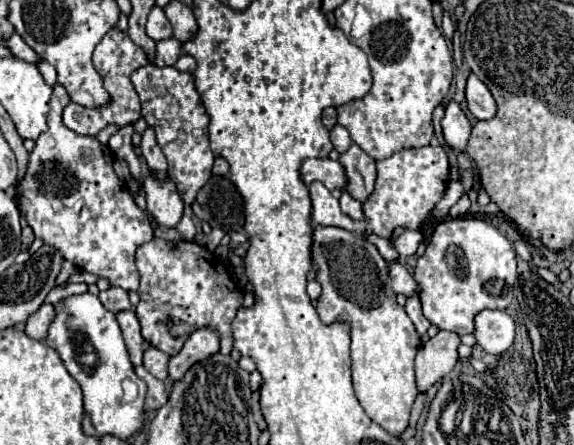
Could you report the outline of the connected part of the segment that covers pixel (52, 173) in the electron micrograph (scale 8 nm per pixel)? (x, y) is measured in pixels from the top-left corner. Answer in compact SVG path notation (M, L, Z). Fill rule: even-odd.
M56 83L50 99L48 131L38 137L26 177L18 187L20 209L26 213L34 235L44 239L44 243L52 243L80 271L108 279L112 287L138 291L140 275L134 265L134 253L140 245L154 239L152 225L134 203L126 183L116 177L110 147L100 145L96 137L84 137L64 127L62 109L68 101L66 89Z

